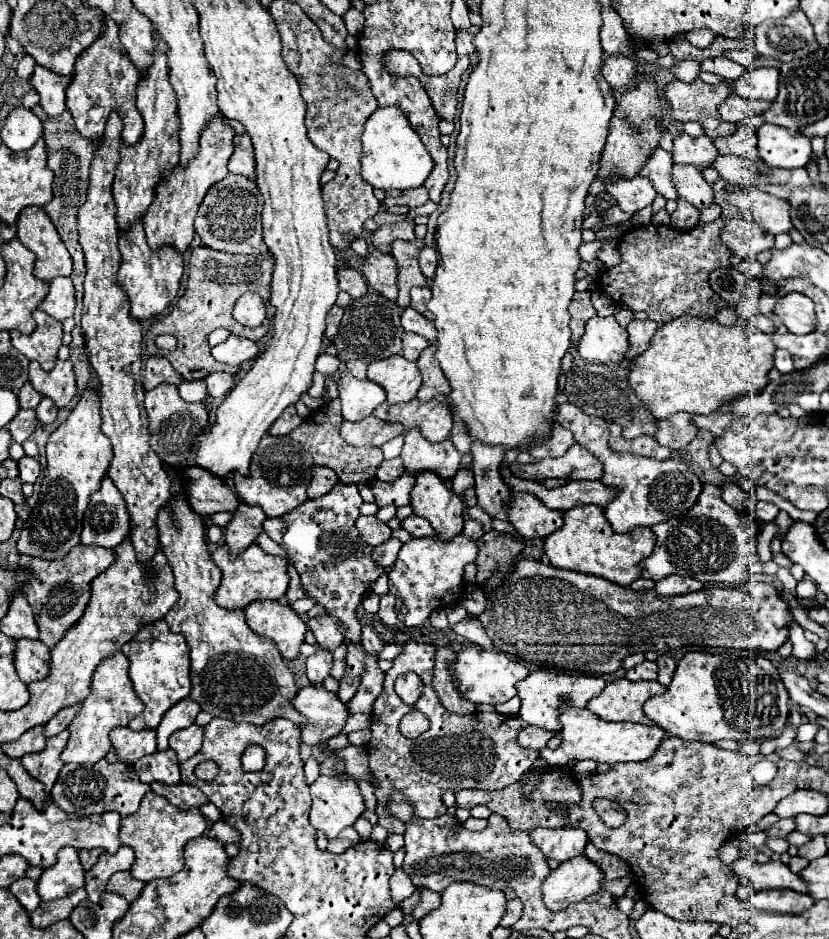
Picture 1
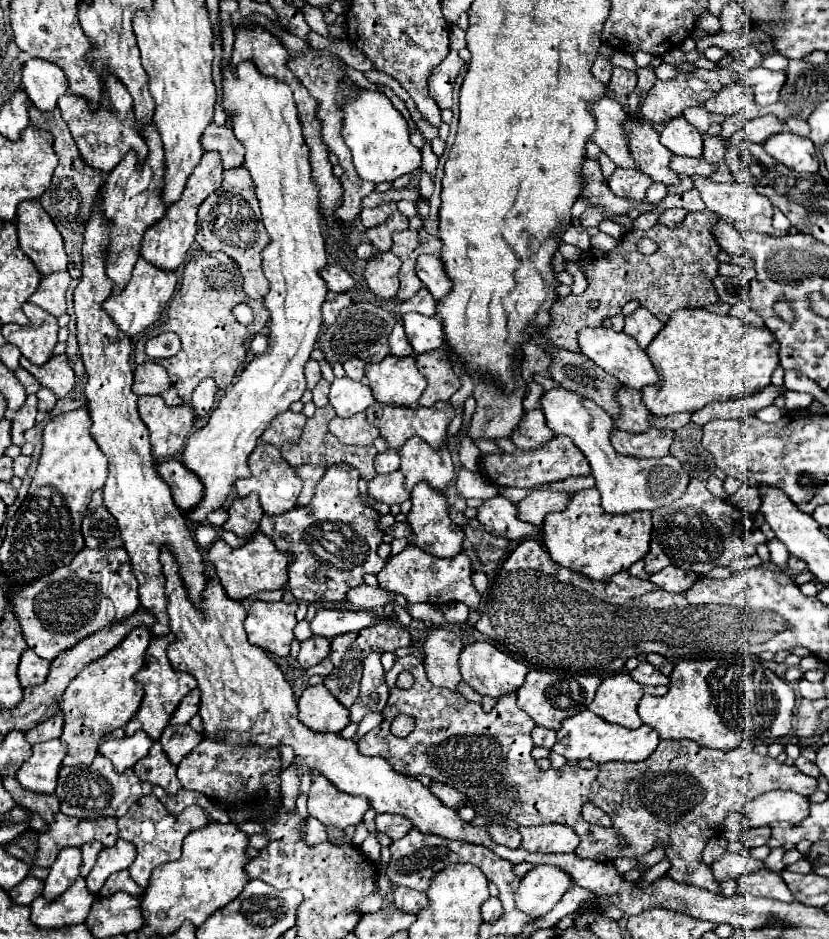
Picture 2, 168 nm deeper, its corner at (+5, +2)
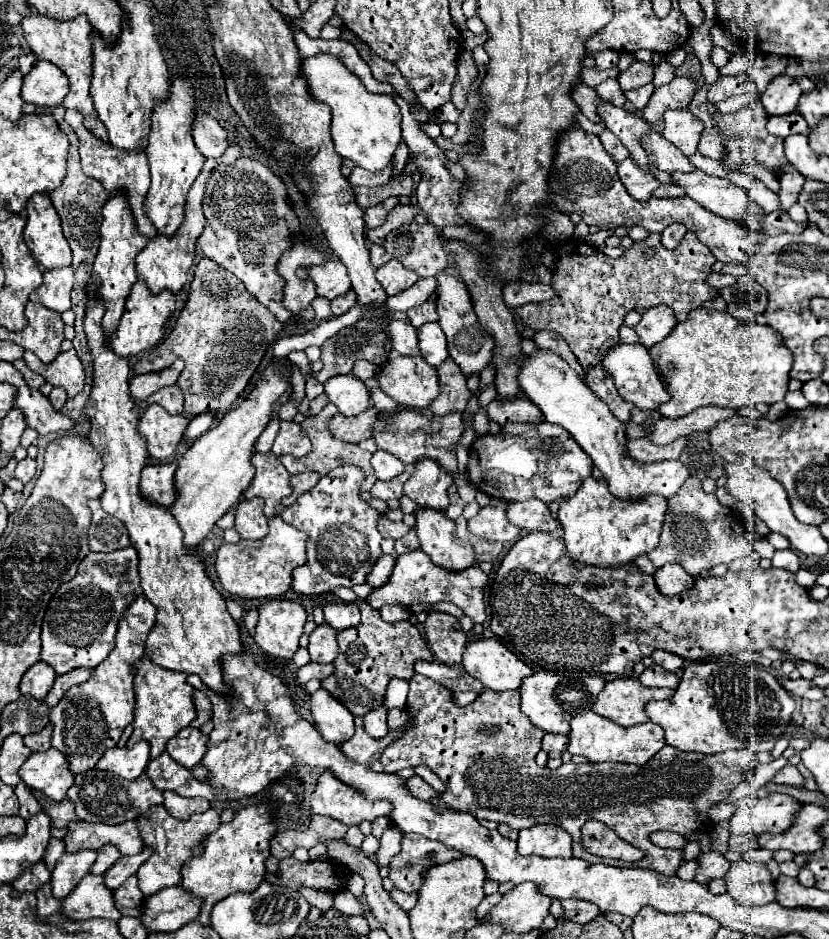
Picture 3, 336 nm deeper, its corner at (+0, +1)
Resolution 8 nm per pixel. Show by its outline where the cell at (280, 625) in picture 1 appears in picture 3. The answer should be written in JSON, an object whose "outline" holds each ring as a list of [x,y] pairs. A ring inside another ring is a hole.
{"outline":[[[267,600],[259,606],[259,622],[255,628],[255,642],[263,652],[275,658],[293,658],[299,650],[299,638],[307,612],[291,600]]]}

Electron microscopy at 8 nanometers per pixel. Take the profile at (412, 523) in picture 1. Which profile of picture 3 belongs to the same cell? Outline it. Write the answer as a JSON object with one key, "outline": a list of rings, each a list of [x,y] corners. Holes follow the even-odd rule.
{"outline":[[[385,514],[379,516],[379,524],[377,524],[377,530],[381,532],[383,538],[403,538],[407,532],[409,532],[409,526],[405,526],[403,522],[391,522]]]}

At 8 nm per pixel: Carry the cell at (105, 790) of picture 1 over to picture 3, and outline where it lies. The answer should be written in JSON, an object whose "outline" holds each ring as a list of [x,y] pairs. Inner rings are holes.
{"outline":[[[95,768],[75,776],[75,782],[69,788],[67,798],[75,804],[75,812],[77,812],[79,820],[103,822],[103,824],[123,824],[127,820],[135,820],[149,806],[163,802],[163,796],[153,788],[147,774],[143,774],[135,780],[123,780],[121,776],[113,776],[111,772],[101,772]]]}

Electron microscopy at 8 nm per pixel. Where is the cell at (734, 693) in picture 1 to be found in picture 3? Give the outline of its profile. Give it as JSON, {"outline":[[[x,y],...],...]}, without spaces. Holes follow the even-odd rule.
{"outline":[[[693,662],[683,670],[683,678],[679,688],[675,690],[671,700],[649,702],[645,712],[651,722],[659,724],[665,730],[665,742],[683,752],[701,752],[701,754],[719,754],[727,750],[747,748],[751,742],[779,738],[789,726],[789,718],[795,710],[795,700],[789,692],[777,682],[773,674],[743,662]]]}

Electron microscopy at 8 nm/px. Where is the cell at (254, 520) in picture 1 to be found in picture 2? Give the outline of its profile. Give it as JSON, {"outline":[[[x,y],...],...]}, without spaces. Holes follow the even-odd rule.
{"outline":[[[252,493],[244,499],[234,499],[234,503],[228,509],[228,521],[222,525],[222,529],[232,531],[238,537],[248,537],[254,533],[262,519],[262,507],[258,503],[258,495]]]}

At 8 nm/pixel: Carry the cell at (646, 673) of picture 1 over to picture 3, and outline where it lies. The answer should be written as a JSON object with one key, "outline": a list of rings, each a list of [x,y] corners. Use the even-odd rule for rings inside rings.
{"outline":[[[657,664],[645,668],[645,672],[639,676],[639,680],[641,680],[643,686],[649,686],[649,688],[661,688],[661,686],[677,688],[679,686],[679,676],[659,668]]]}

